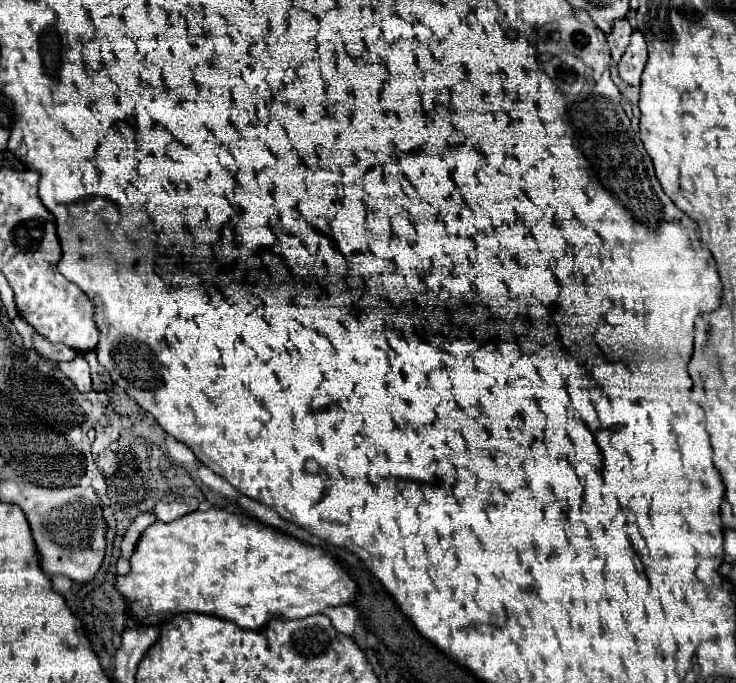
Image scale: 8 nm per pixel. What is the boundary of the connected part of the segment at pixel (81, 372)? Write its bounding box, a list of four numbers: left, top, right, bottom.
[59,354,91,392]

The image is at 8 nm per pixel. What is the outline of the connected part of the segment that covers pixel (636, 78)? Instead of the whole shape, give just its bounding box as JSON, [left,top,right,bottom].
[619,32,647,86]

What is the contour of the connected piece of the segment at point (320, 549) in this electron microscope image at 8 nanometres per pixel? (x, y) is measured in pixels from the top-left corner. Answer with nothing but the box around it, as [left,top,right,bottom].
[117,508,359,630]

